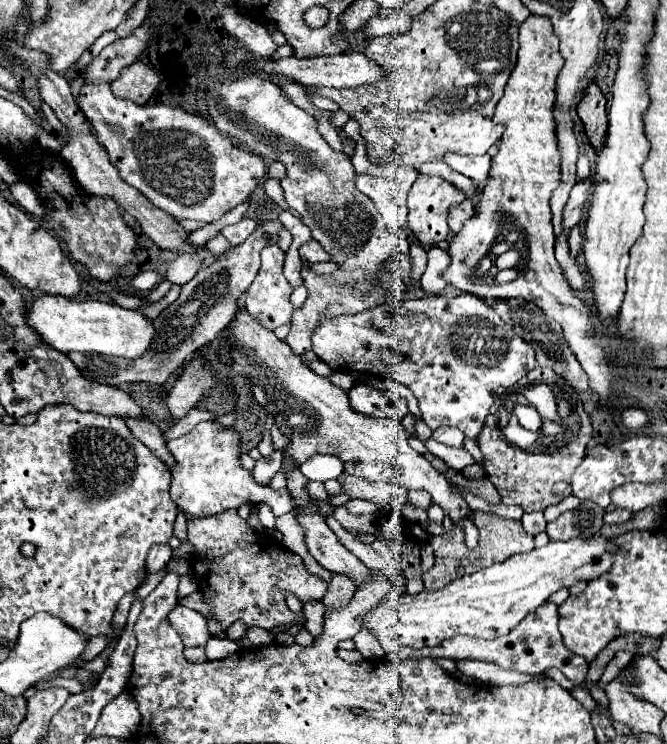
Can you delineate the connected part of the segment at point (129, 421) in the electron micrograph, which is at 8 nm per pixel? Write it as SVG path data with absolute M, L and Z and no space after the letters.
M124 417L128 429L136 439L140 439L156 457L160 457L168 467L172 467L172 457L168 453L166 441L162 439L160 429L150 419L138 419L138 417Z

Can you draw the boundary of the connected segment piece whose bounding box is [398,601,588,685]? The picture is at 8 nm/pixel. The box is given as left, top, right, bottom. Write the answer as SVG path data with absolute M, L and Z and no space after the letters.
M546 601L544 605L540 605L536 611L528 613L508 635L486 641L486 639L476 639L476 637L464 637L464 635L456 635L442 641L440 645L435 647L424 647L422 649L412 649L410 647L402 647L398 656L401 660L405 659L422 659L432 658L450 658L450 659L480 659L480 661L490 661L496 663L504 669L516 669L522 673L530 673L530 675L538 675L550 667L560 669L574 685L580 685L588 673L588 663L584 661L584 657L572 653L570 649L564 647L562 637L558 633L558 605Z

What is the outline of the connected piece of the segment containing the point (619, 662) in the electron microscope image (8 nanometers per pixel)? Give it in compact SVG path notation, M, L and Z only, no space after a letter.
M618 651L616 653L601 677L601 679L604 679L604 683L600 684L600 688L602 690L604 690L605 686L618 675L621 668L628 665L628 663L632 660L632 657L634 657L634 654L628 651Z

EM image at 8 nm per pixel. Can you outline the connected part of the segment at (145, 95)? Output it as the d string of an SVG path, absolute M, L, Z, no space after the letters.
M136 61L126 69L122 69L120 77L110 83L110 89L120 99L130 99L138 105L146 105L146 101L152 97L158 83L160 83L160 77L156 75L156 71Z

